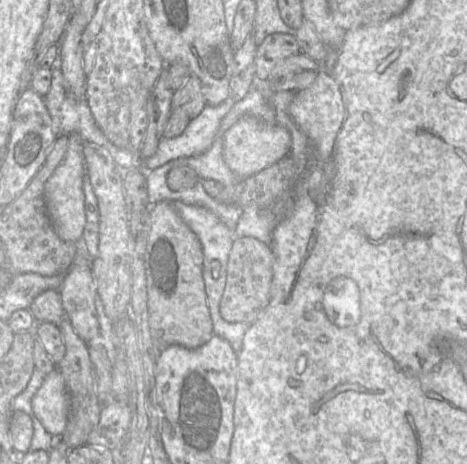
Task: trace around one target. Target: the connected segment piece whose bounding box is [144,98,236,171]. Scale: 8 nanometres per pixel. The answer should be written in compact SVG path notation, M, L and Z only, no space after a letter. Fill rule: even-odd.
M227 98L217 106L206 106L192 119L184 132L173 138L161 139L155 154L144 161L147 171L155 170L166 163L202 154L212 146L222 119L236 102Z

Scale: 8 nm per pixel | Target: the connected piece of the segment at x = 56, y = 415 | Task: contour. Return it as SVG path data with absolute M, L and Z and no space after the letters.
M58 369L46 375L31 405L43 427L54 436L62 436L70 410L70 395Z

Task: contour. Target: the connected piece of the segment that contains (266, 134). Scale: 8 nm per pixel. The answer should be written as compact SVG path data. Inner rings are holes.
M244 116L224 134L223 157L238 178L246 179L283 159L289 153L291 144L291 135L285 128L254 116Z

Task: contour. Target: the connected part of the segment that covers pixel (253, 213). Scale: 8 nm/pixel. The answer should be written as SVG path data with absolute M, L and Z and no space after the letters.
M256 206L245 207L234 231L236 237L252 237L270 244L272 232L282 217L269 209Z

